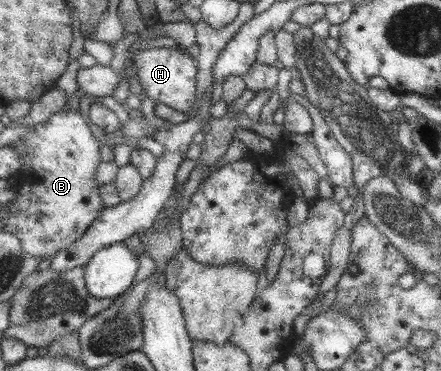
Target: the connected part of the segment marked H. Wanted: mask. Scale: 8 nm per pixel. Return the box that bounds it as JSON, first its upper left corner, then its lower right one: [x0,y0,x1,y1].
[132,46,196,115]

